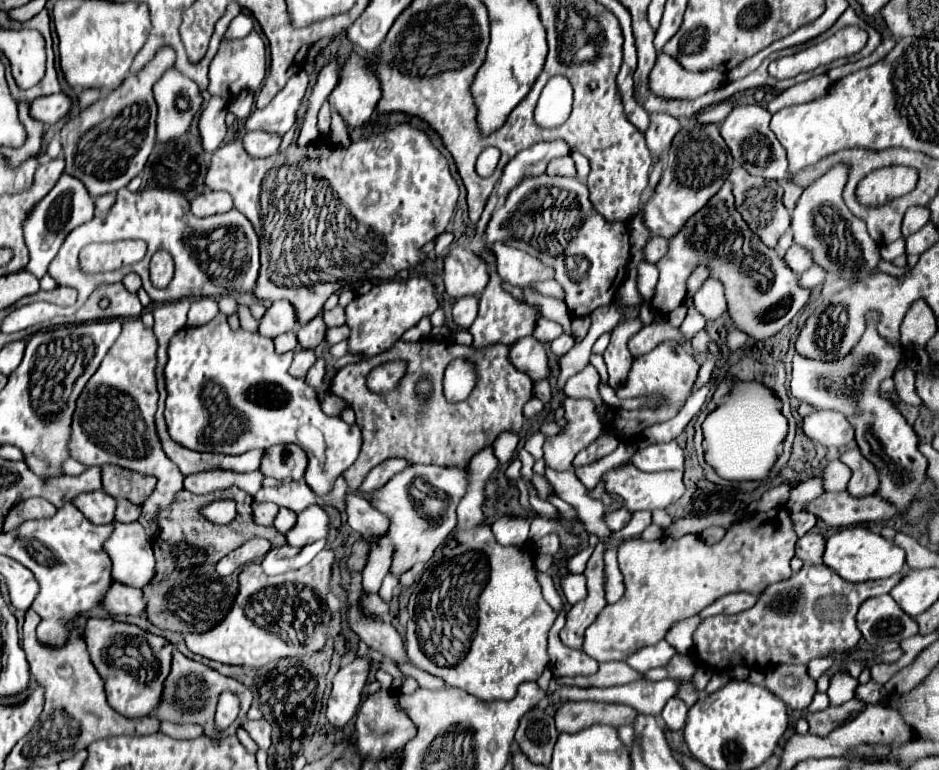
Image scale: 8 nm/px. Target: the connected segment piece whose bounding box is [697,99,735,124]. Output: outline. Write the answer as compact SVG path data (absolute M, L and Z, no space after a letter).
M732 99L726 100L717 105L712 105L698 115L697 122L700 124L719 124L724 121L734 107L735 105Z

